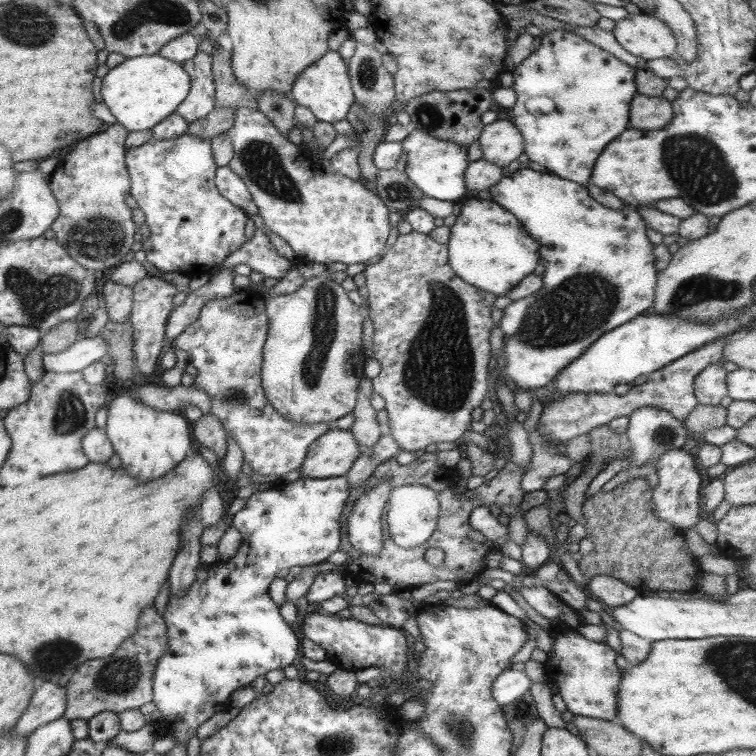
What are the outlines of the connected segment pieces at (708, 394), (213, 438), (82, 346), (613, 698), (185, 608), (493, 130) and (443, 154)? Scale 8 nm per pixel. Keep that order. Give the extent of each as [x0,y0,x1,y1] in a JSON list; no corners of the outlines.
[[695,359,728,405],[192,413,228,460],[43,335,107,372],[545,626,622,722],[153,477,349,746],[479,119,525,167],[401,128,469,202]]

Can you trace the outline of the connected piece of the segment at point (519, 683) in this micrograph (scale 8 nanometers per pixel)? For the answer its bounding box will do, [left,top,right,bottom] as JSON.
[492,668,533,706]

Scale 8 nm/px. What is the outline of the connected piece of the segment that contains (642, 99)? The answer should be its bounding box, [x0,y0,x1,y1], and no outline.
[628,94,673,131]

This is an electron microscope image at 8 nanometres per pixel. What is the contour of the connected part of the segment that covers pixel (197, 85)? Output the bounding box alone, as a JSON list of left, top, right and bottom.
[175,33,215,124]

